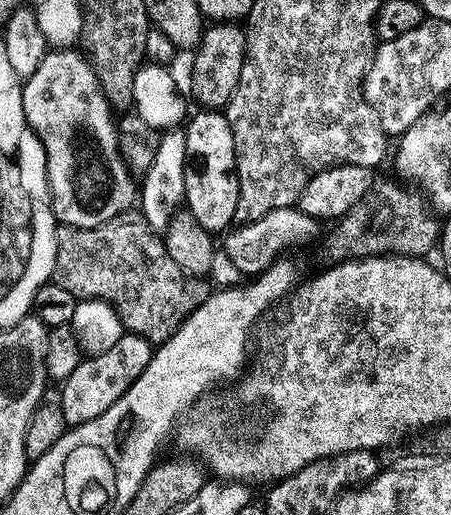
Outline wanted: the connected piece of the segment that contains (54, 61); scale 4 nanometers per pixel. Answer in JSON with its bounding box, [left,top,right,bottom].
[22,49,138,227]

